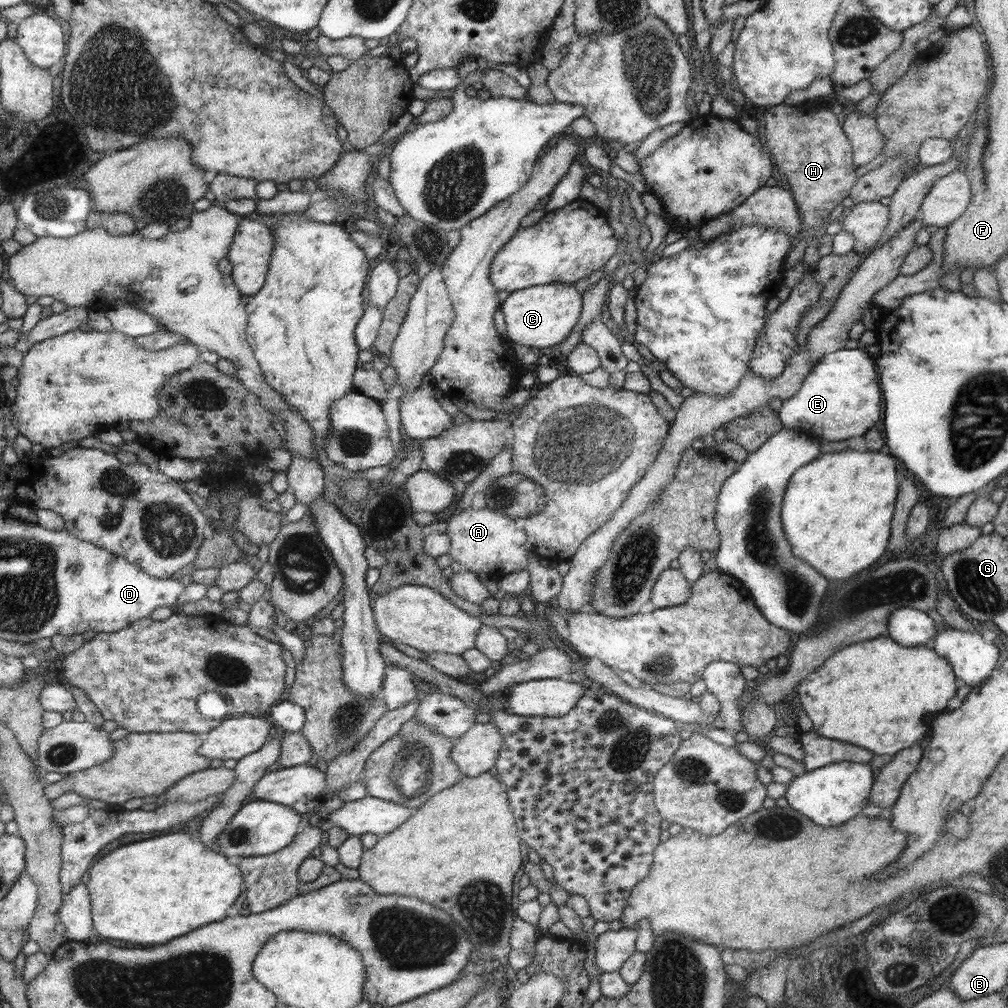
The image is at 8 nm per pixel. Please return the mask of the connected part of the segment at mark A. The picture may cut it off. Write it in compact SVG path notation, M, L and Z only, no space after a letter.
M472 507L463 510L458 515L452 515L448 522L447 535L450 537L450 550L447 552L452 560L458 562L463 570L480 575L482 571L502 572L510 574L527 568L526 552L532 551L532 543L528 544L524 529L518 530L506 514L500 510L490 508L474 509Z

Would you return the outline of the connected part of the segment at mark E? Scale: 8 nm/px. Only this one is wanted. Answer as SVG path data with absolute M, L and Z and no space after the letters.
M861 345L854 346L853 349L844 347L842 350L825 354L819 358L809 376L802 383L801 389L792 398L783 401L779 417L783 426L788 430L800 430L820 442L840 442L840 440L864 436L872 428L872 424L876 424L880 420L880 400L882 400L880 382L878 382L878 374L876 374L876 368L874 368L874 362L870 360L870 356L866 354Z

